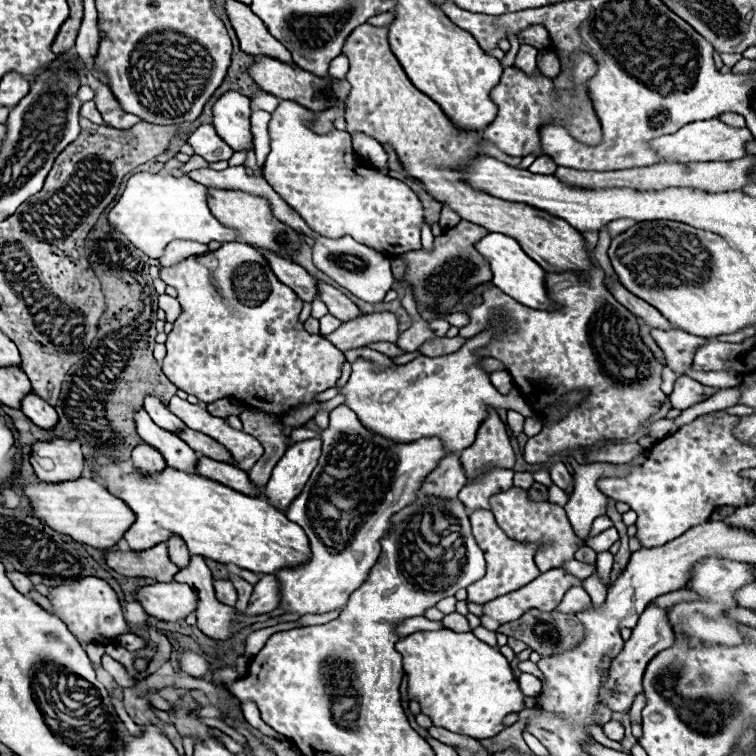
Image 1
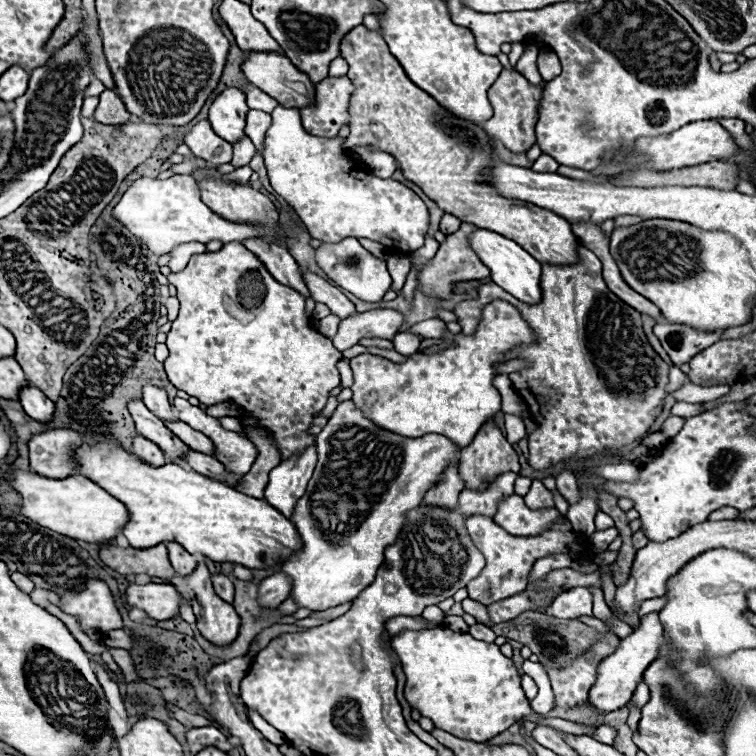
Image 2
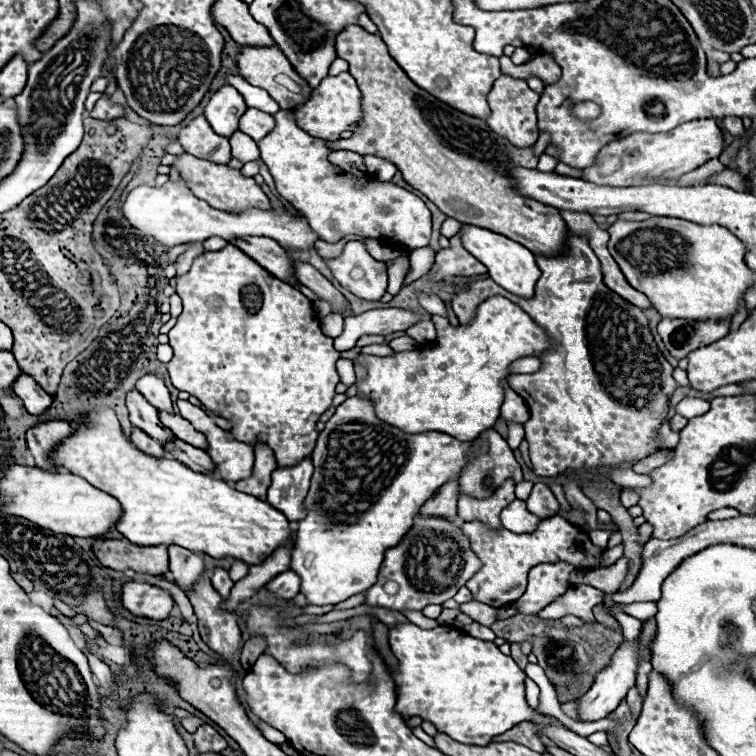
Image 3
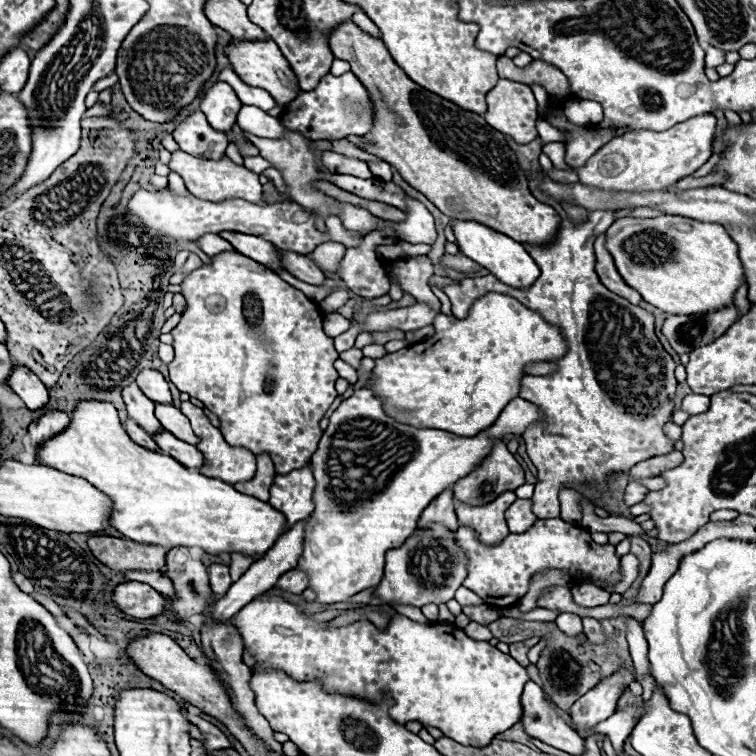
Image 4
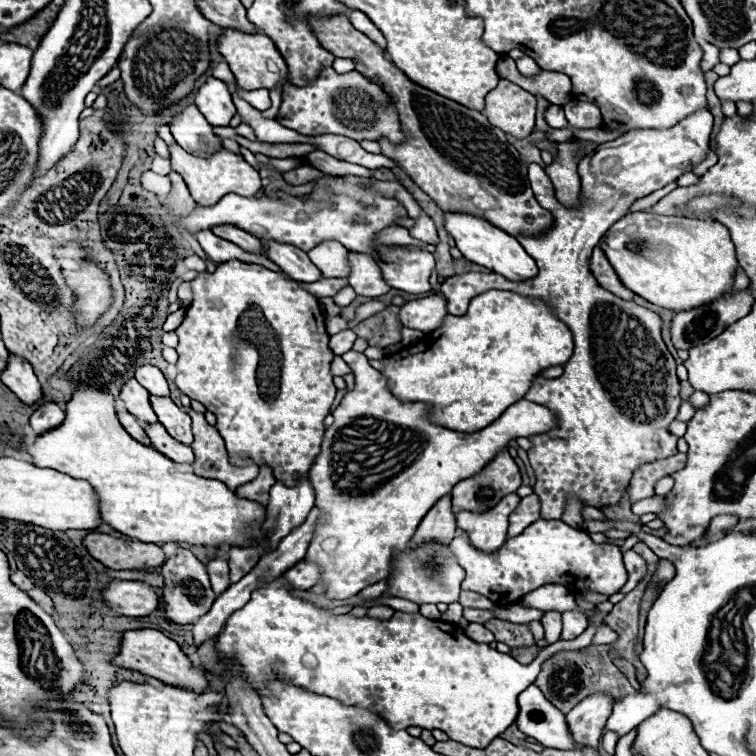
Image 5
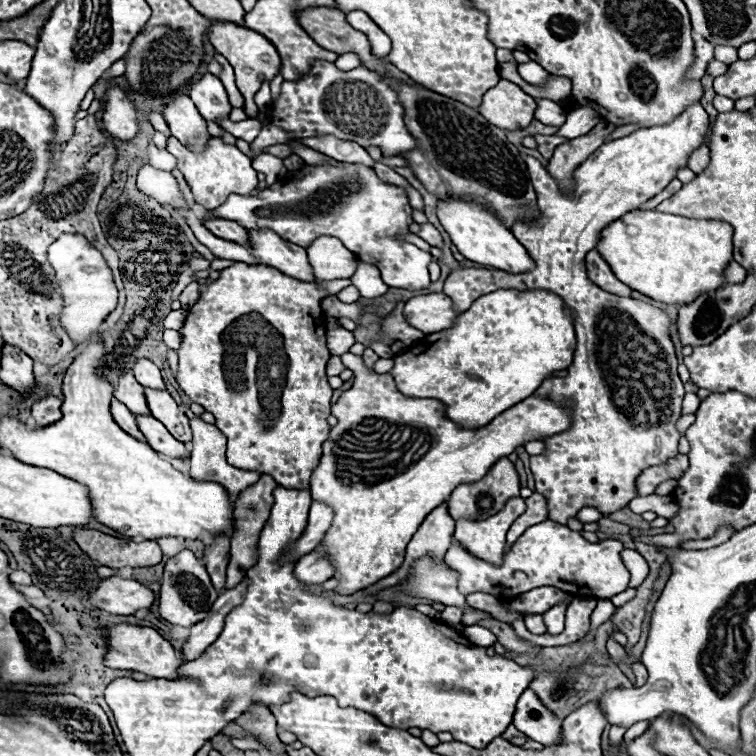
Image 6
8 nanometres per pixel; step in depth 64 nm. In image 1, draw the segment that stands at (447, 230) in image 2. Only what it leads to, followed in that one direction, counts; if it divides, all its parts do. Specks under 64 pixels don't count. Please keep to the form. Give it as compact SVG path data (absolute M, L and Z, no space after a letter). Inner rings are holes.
M442 207L439 225L443 230L456 226L460 220L461 218L458 216L458 214L456 214L456 212L454 212L450 207Z

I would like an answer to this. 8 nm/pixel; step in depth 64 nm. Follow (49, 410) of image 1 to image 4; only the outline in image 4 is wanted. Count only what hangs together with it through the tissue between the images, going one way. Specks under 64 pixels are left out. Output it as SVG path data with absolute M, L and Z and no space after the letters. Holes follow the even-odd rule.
M14 364L12 374L6 378L6 384L24 400L30 410L38 410L48 402L46 386L26 366Z

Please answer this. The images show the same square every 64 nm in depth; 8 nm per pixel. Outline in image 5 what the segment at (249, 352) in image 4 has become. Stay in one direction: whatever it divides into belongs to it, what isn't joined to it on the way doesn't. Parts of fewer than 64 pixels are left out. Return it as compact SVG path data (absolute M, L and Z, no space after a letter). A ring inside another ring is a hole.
M228 260L222 262L214 274L202 272L200 276L196 276L192 280L192 290L194 290L194 300L186 310L184 322L176 328L176 334L180 338L180 344L176 348L178 352L178 362L176 362L176 386L180 388L182 394L190 396L192 400L198 400L200 404L206 406L208 412L216 414L218 424L216 428L220 430L220 434L226 440L228 446L228 454L232 458L232 462L236 462L236 466L246 466L248 462L256 462L256 466L270 466L274 472L274 478L284 482L286 486L294 486L296 478L300 478L300 474L308 474L312 468L312 462L316 462L316 454L320 454L320 442L324 436L324 418L330 414L330 406L334 402L336 396L336 388L332 384L332 374L330 374L330 362L334 358L332 350L328 348L328 332L324 322L324 314L320 308L320 302L314 294L310 294L308 290L304 290L298 282L284 278L280 272L272 272L264 266L258 264L246 264L240 260Z

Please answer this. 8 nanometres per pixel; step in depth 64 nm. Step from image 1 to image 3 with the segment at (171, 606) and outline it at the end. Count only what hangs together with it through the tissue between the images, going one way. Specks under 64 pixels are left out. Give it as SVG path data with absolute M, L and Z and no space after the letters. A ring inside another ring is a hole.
M140 582L124 584L120 600L130 614L142 616L142 618L154 618L154 620L168 618L174 606L174 600L170 598L168 592Z

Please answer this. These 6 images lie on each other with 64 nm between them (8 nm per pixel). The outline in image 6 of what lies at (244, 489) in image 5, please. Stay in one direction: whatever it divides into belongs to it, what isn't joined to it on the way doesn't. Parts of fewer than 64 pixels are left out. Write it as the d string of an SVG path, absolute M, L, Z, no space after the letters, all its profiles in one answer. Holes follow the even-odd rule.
M262 474L260 480L252 488L244 490L236 500L236 530L232 534L232 548L230 548L230 562L228 562L224 590L238 586L242 582L242 578L246 576L246 570L256 562L256 538L258 538L260 530L264 528L264 522L268 520L268 510L272 506L274 488L276 488L276 482L268 474Z

